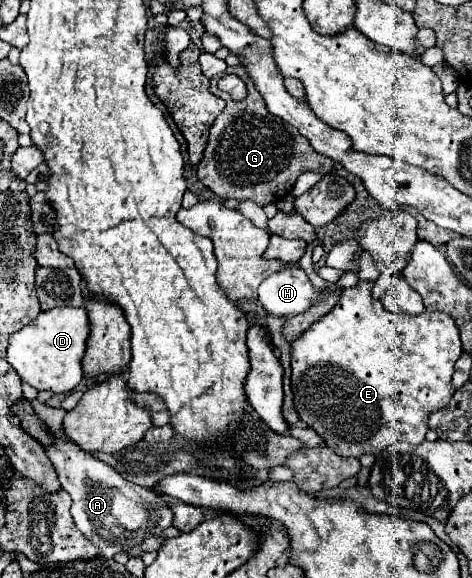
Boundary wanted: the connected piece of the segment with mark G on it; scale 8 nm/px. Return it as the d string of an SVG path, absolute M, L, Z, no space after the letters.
M242 65L226 67L224 73L238 75L246 87L248 97L244 101L232 101L228 93L222 93L216 83L220 77L210 79L210 91L226 101L224 111L216 117L210 127L208 145L198 163L198 179L220 199L236 199L236 201L254 201L260 207L268 203L276 203L280 197L288 195L296 183L296 179L306 171L316 171L328 175L334 169L334 161L326 155L320 155L312 149L306 137L298 133L296 127L274 117L260 93L254 89L250 77L246 75Z

